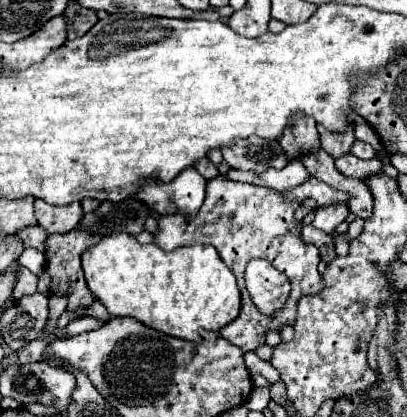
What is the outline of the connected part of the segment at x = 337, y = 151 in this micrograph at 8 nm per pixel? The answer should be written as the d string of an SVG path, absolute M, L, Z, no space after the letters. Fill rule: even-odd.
M318 129L320 131L320 141L322 141L322 149L326 153L330 153L334 159L350 153L354 139L354 129L346 129L346 133L338 135L338 133L326 133L326 129Z

